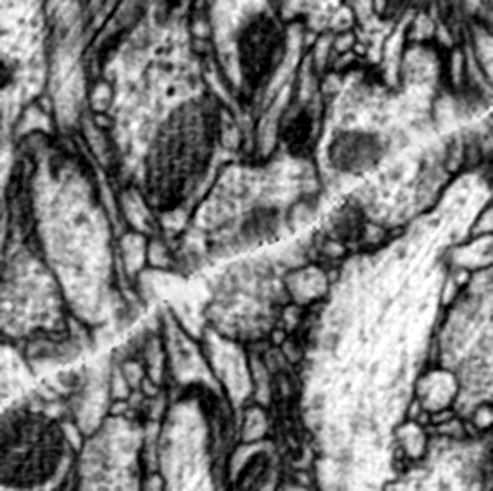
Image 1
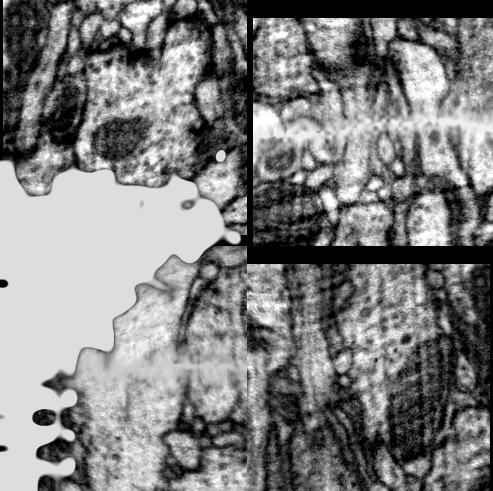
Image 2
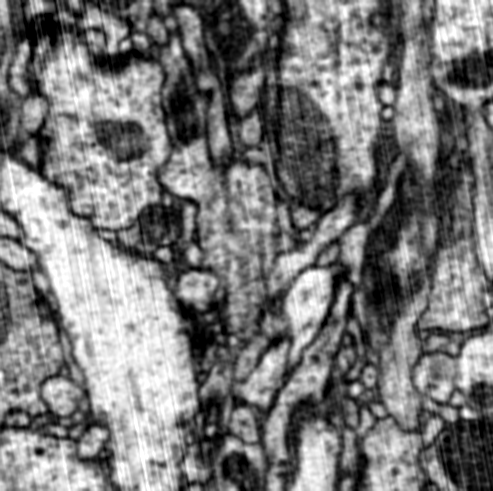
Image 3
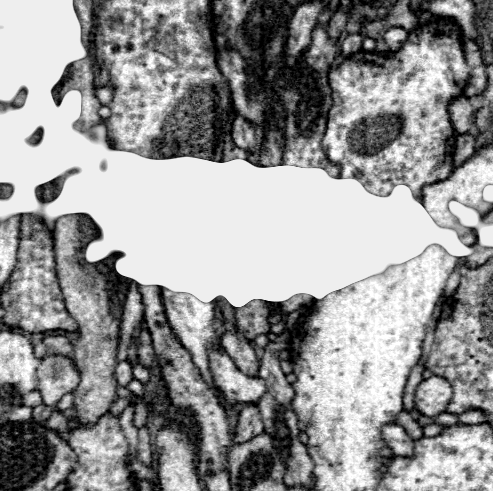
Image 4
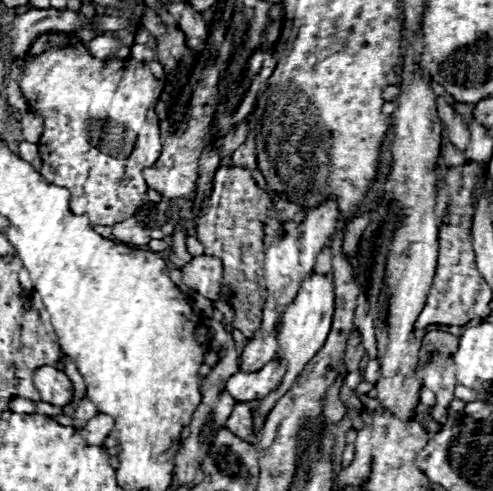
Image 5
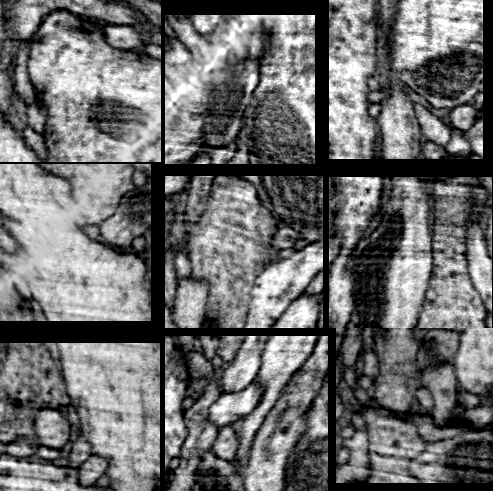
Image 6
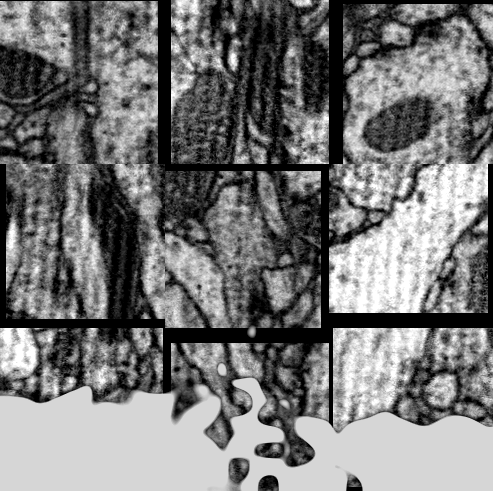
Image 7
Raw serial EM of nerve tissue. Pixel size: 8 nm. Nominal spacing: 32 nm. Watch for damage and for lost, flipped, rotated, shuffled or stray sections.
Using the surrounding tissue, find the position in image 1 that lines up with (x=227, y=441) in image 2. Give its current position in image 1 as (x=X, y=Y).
(x=447, y=427)

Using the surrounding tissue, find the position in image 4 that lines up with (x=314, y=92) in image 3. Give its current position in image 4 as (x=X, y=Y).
(x=178, y=92)

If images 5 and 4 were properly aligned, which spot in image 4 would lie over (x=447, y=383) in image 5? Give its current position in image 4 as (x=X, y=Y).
(x=48, y=387)

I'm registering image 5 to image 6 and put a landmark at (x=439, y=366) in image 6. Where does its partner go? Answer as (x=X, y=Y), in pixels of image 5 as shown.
(x=438, y=365)

